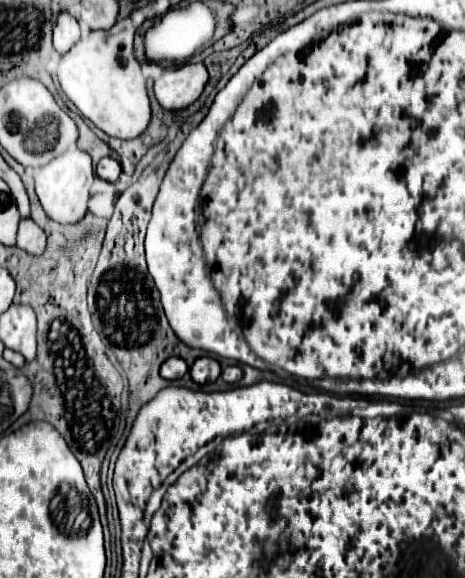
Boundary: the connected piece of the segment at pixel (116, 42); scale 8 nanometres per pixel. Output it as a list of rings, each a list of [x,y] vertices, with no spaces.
[[[131,18],[119,20],[111,30],[95,30],[65,54],[57,72],[61,88],[77,110],[99,130],[121,140],[141,136],[151,120],[147,84],[133,56],[133,38],[135,26]]]

